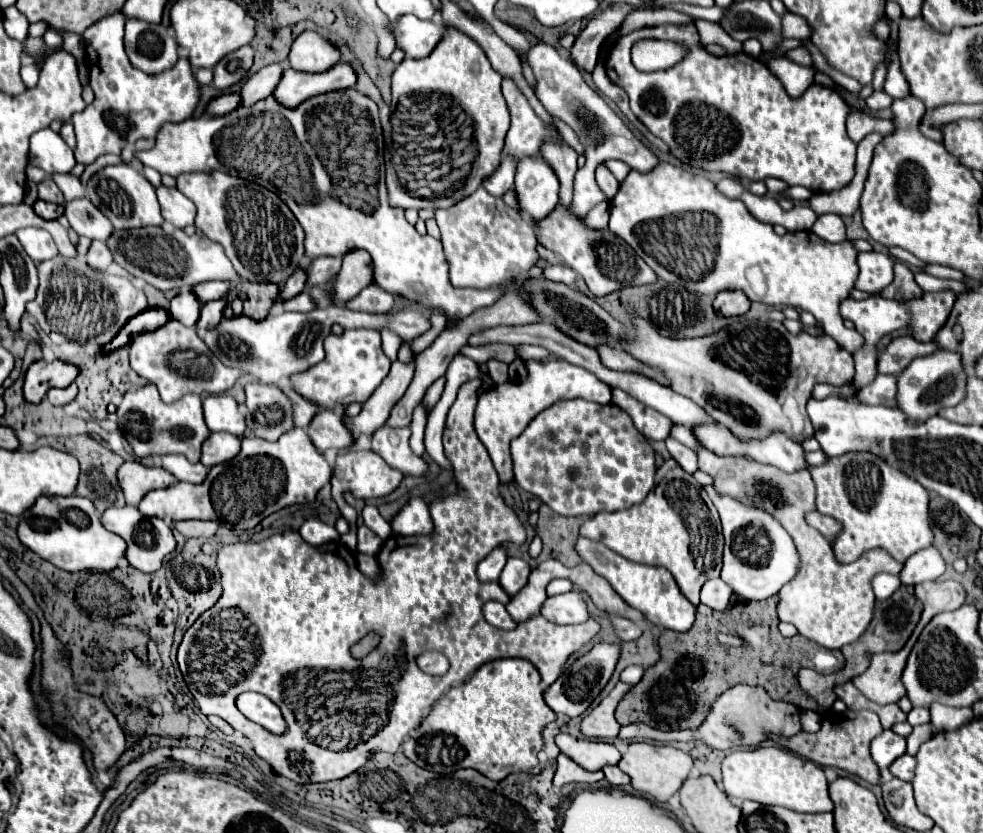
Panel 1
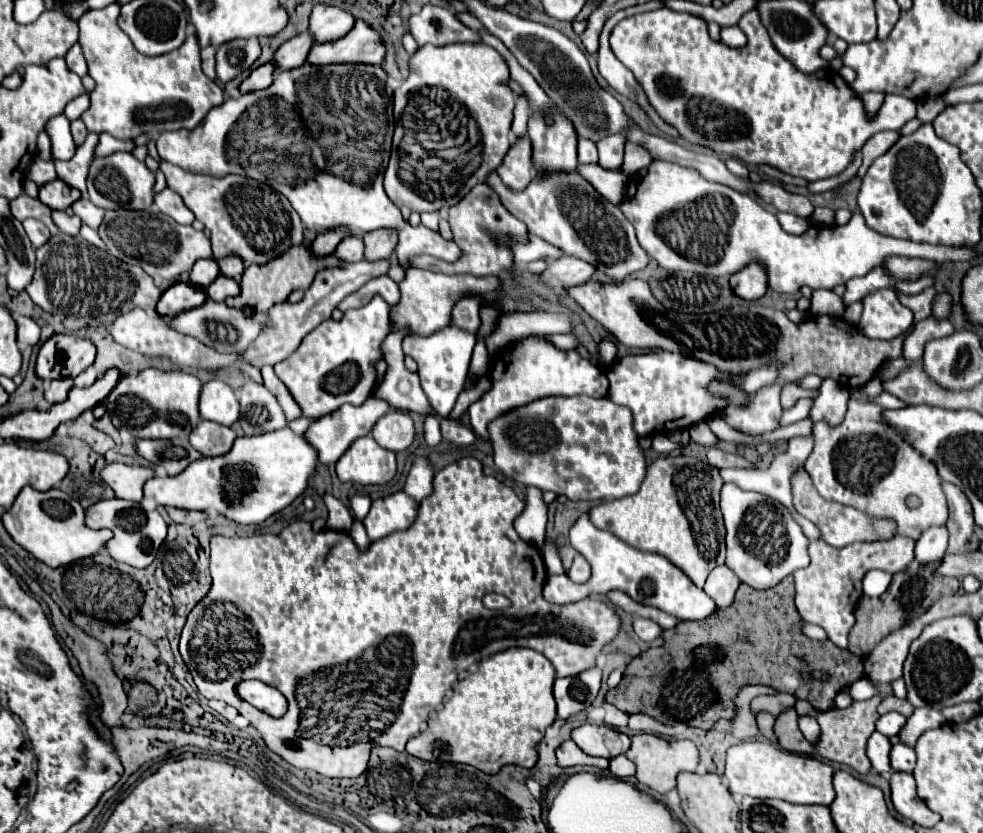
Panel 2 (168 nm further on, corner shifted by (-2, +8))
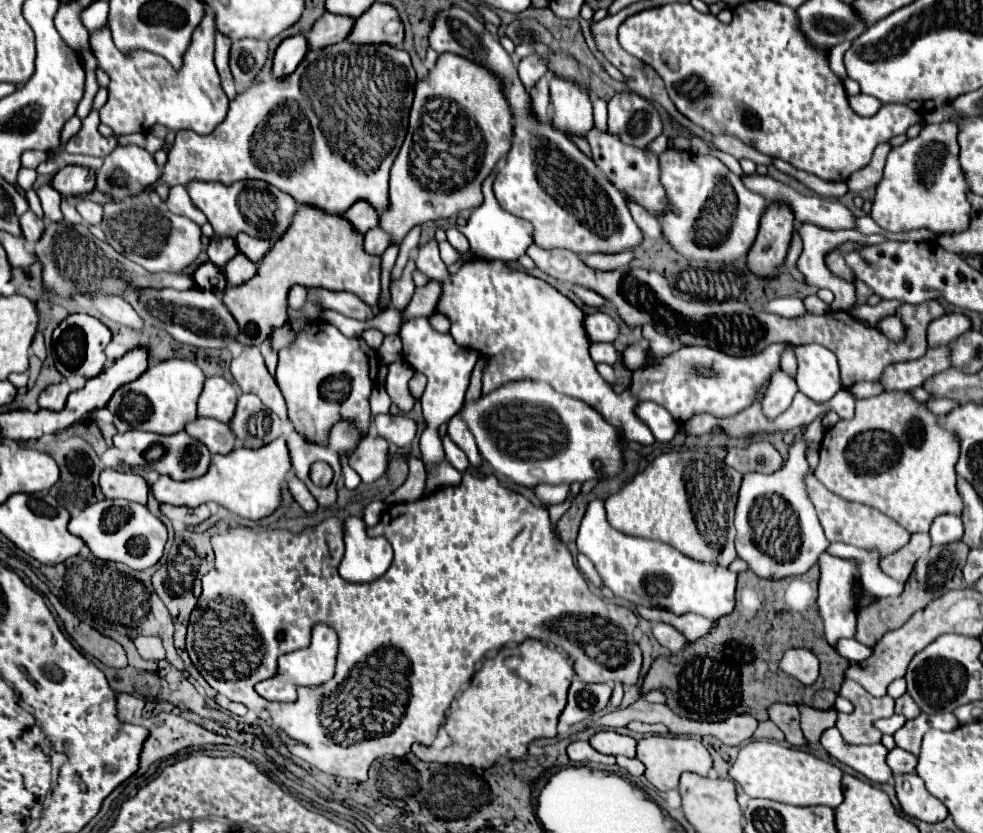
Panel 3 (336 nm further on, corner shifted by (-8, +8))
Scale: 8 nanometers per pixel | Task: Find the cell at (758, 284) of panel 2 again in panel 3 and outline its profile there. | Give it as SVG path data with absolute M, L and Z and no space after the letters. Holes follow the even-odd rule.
M768 206L760 220L754 246L748 252L748 266L758 276L776 276L784 264L794 232L794 214L786 206Z

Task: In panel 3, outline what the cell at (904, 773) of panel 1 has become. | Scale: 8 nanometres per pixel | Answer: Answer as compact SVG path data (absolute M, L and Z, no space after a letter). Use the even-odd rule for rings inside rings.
M894 748L894 750L888 752L886 762L888 762L888 766L892 768L892 772L898 776L898 774L914 772L914 770L916 770L916 762L918 762L918 758L912 756L912 754L908 754L908 752L902 750L902 748Z

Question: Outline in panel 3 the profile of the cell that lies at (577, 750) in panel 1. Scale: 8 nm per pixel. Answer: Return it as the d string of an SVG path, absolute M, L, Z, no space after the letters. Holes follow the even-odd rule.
M604 730L604 732L596 732L590 738L590 744L600 752L600 754L610 754L610 756L628 756L634 758L636 756L636 740L630 736L622 736L616 734L612 730Z

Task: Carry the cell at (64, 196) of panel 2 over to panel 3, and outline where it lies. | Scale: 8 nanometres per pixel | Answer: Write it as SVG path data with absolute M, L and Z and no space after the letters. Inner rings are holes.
M66 166L58 170L58 174L52 180L52 186L64 196L86 194L94 190L94 184L96 184L96 174L84 166Z

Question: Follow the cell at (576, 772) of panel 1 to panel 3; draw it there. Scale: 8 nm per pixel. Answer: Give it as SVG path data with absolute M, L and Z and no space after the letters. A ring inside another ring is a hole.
M572 742L568 746L568 758L572 762L600 762L600 764L616 764L616 758L604 756L596 752L588 742Z

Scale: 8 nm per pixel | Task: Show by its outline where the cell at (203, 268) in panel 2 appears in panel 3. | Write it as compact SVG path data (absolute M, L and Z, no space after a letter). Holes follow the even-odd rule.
M214 236L210 240L210 246L208 246L208 256L210 256L210 262L216 264L216 266L224 266L230 258L234 258L238 254L236 250L236 242L234 238L220 238L220 236Z

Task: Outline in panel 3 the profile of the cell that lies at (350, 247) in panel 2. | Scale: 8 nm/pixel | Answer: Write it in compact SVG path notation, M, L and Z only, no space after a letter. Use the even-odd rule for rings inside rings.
M380 226L372 228L366 232L366 240L364 240L364 248L368 254L384 254L384 250L392 244L392 236L386 234Z

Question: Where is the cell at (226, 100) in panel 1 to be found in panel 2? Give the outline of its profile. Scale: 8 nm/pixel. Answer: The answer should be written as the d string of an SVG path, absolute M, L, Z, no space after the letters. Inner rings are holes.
M264 64L260 68L256 68L242 84L240 84L240 92L254 92L258 88L266 88L272 84L272 74L274 68L270 64Z

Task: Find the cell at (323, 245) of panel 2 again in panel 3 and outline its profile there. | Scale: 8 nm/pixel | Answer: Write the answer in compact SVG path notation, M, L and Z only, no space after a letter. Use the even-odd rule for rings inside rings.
M366 200L354 202L344 214L356 226L358 232L368 232L370 228L378 226L378 220L380 220L380 214L376 212L376 208Z

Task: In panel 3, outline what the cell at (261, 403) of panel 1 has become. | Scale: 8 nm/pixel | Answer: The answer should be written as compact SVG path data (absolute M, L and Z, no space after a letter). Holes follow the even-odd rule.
M242 394L238 398L236 412L228 426L240 444L250 450L266 446L268 442L282 436L280 418L264 408L260 398L254 394Z

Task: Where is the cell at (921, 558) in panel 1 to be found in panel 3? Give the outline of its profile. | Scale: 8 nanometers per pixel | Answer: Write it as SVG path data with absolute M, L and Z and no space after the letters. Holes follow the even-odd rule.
M940 514L930 528L932 544L948 544L960 540L964 534L962 518L956 514Z

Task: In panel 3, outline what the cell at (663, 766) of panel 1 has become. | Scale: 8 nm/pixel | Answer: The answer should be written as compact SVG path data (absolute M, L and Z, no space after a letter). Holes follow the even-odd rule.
M650 736L638 742L636 758L646 766L646 780L660 792L668 792L678 788L678 780L682 772L696 772L700 776L708 776L712 768L712 756L706 746L696 738L668 738L668 736ZM708 766L708 770L706 770Z

